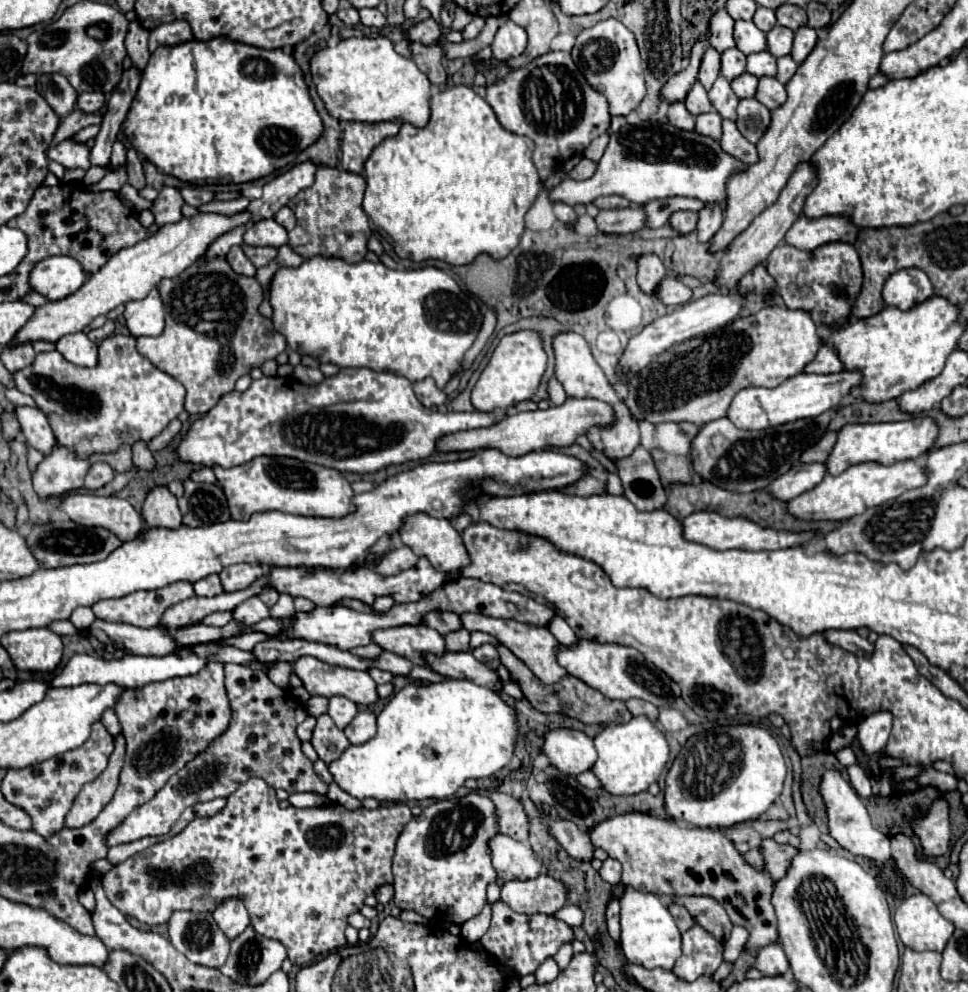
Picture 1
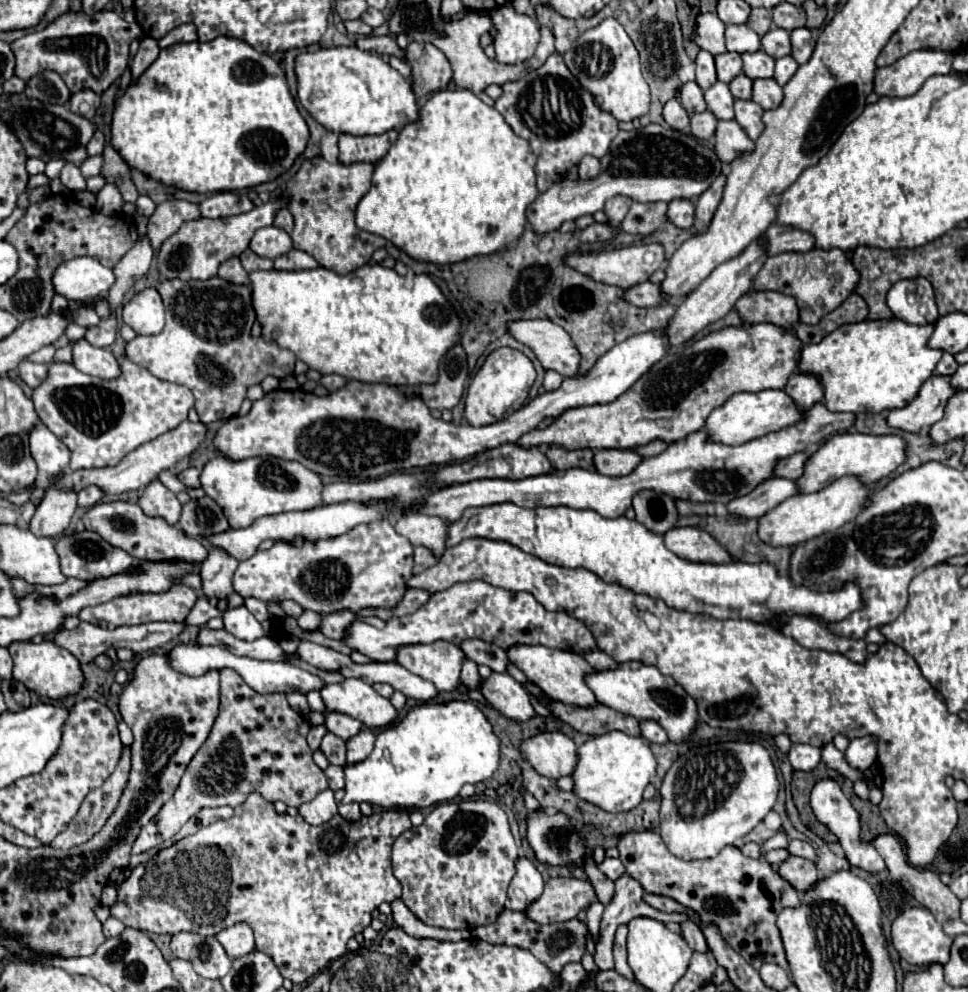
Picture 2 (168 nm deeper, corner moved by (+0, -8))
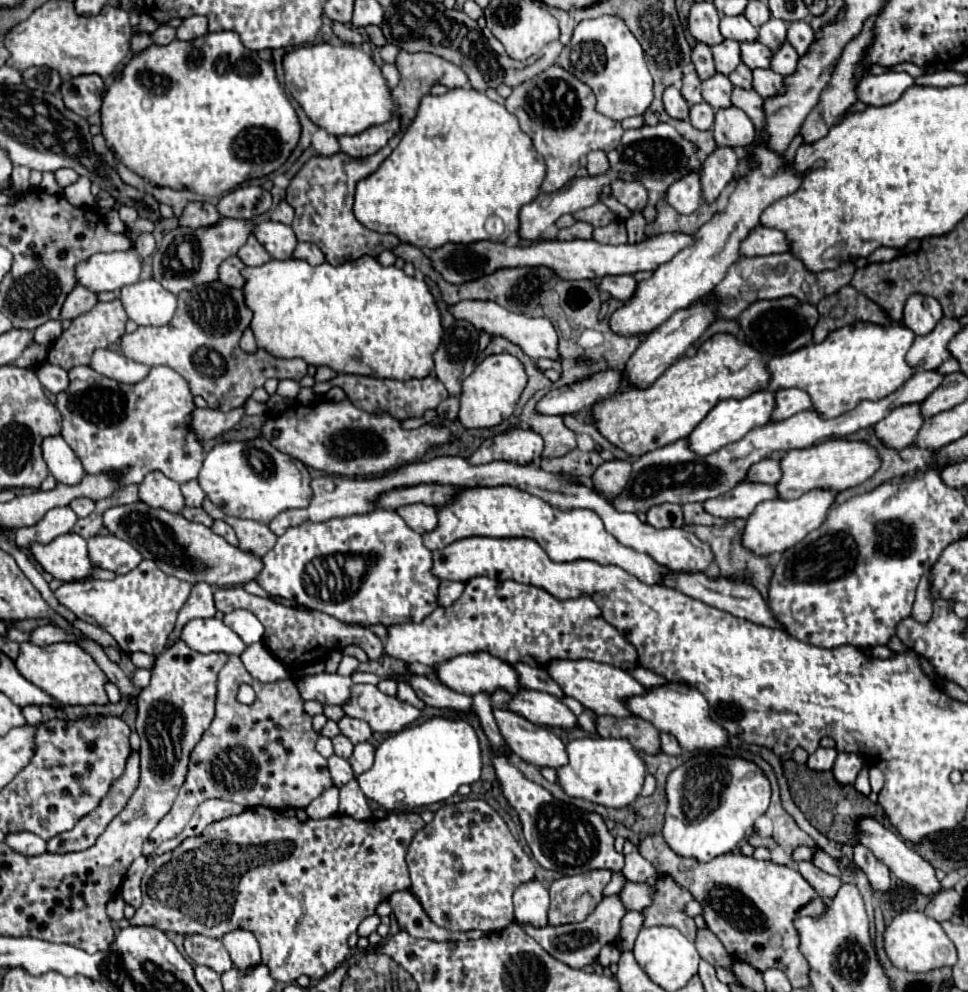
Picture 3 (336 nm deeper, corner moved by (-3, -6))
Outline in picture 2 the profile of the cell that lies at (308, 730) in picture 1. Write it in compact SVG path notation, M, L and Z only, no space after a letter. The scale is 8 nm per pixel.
M313 726L313 728L309 730L307 744L309 744L309 748L311 748L313 752L317 752L317 750L319 750L319 744L321 744L321 738L325 736L325 732L327 732L327 728L325 728L325 726Z

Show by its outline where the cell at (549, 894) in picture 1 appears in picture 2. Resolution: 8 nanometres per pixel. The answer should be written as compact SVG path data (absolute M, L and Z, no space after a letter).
M551 878L545 882L543 894L533 900L525 914L537 924L565 922L577 916L581 908L587 908L595 900L593 886L589 882L569 878Z

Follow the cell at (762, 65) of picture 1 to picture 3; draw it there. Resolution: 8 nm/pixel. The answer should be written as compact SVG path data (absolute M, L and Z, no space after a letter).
M758 40L754 42L742 42L740 44L740 50L742 50L742 62L748 66L748 68L770 68L770 56L772 52L760 44Z

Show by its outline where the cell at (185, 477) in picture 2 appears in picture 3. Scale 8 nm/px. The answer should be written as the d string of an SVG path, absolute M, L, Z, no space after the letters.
M76 366L70 370L70 388L56 396L56 406L62 412L62 438L76 452L88 474L114 472L118 486L128 486L140 484L152 470L164 472L178 484L196 480L202 470L200 466L204 456L188 454L182 444L182 432L196 410L194 396L190 394L186 380L182 380L182 376L178 376L178 372L172 368L154 366L146 380L138 384L118 384L116 380L98 374L90 366Z

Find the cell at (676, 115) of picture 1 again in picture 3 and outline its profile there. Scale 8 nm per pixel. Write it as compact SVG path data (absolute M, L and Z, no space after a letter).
M668 86L668 88L664 90L664 108L666 108L666 112L668 112L672 118L688 120L690 106L688 106L688 102L684 100L684 96L680 94L680 90L674 88L674 86Z

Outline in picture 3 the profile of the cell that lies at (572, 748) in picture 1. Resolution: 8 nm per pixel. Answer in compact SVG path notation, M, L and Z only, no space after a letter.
M494 708L494 718L510 750L528 764L538 768L560 768L566 764L568 756L564 742L544 726L536 726L506 708Z

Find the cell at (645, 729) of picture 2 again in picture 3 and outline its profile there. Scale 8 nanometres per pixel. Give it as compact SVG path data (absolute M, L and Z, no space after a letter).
M662 732L660 736L662 736L662 752L664 752L664 754L670 754L670 756L678 756L678 754L682 754L682 748L680 748L678 740L676 740L672 734Z

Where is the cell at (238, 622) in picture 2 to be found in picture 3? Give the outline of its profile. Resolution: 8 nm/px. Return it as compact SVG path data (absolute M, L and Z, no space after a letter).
M234 610L230 614L224 616L222 620L232 632L236 632L244 644L254 644L254 642L262 642L262 634L264 628L260 624L260 620L246 610Z

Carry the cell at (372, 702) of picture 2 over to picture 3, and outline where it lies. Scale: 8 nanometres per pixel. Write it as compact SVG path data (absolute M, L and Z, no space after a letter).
M354 684L352 700L344 706L344 712L346 716L368 722L370 728L380 734L400 732L420 716L418 708L382 694L372 684Z

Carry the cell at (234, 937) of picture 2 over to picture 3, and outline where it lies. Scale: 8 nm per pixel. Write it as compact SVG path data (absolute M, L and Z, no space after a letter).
M234 930L234 932L228 932L224 938L222 938L222 944L224 948L228 950L232 962L234 962L234 968L244 972L248 968L254 968L258 966L262 960L260 960L260 948L258 948L258 940L254 938L252 932L246 932L246 930Z

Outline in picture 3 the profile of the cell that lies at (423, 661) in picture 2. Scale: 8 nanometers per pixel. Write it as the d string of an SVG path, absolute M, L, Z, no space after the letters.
M474 652L474 654L466 654L466 656L456 656L454 660L446 660L446 664L438 664L436 672L438 672L438 678L442 684L446 684L454 692L460 692L466 696L474 696L478 692L494 694L498 688L502 688L510 696L514 696L522 690L520 676L514 670L514 666L506 664L504 660L498 660L496 656L490 656L488 652Z

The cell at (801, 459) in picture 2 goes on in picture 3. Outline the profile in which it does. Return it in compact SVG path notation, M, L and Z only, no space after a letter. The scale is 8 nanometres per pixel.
M776 458L760 460L750 468L744 482L760 482L760 484L776 484L780 480L780 462Z

